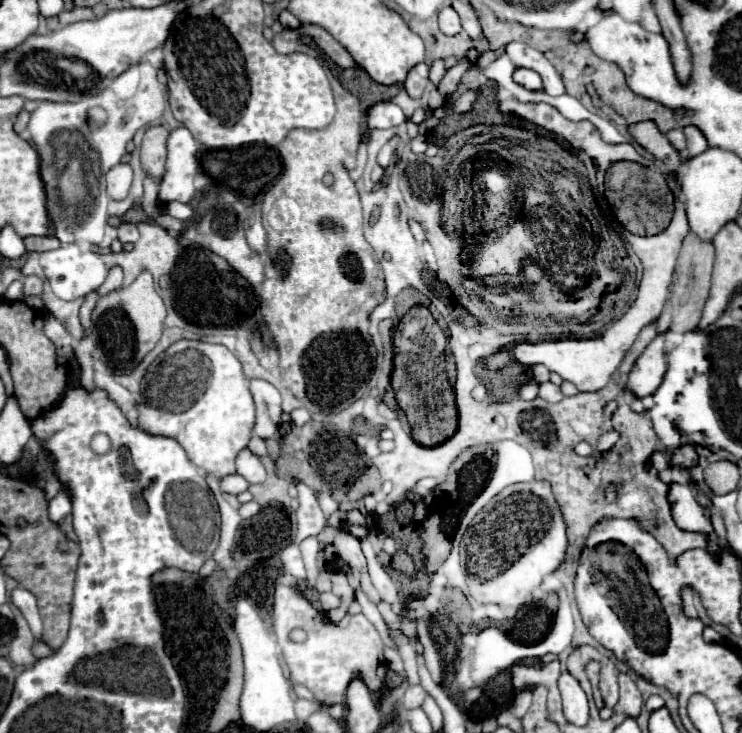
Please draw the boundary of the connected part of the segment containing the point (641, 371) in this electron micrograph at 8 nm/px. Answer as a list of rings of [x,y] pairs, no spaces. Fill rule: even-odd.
[[[658,334],[652,344],[642,352],[642,356],[636,360],[626,390],[630,390],[636,398],[650,396],[658,390],[662,384],[662,378],[666,374],[666,354],[664,354],[664,334]]]

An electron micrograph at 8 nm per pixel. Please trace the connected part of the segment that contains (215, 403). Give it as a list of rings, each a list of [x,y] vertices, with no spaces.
[[[178,340],[164,350],[146,370],[142,380],[144,402],[138,410],[140,428],[152,436],[174,438],[188,454],[188,458],[218,480],[236,474],[236,456],[244,450],[252,438],[252,426],[256,422],[254,402],[248,388],[248,378],[242,372],[238,358],[222,344],[210,344],[202,340]]]

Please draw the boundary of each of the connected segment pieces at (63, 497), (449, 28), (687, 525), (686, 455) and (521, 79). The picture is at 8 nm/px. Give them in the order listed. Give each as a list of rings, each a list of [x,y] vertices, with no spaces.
[[[62,486],[62,490],[50,500],[48,516],[50,516],[52,522],[60,524],[62,518],[64,518],[66,514],[70,514],[70,512],[72,512],[72,498],[70,498],[70,494],[68,494],[68,488]]]
[[[452,6],[440,10],[440,14],[438,14],[438,24],[440,24],[440,30],[442,30],[446,36],[456,36],[456,34],[462,30],[460,18],[458,18],[458,14],[456,14],[456,10],[454,10]]]
[[[672,482],[668,488],[668,502],[672,508],[672,518],[678,528],[688,532],[700,532],[706,538],[714,536],[710,518],[704,516],[704,508],[696,500],[696,494],[690,484]]]
[[[680,446],[674,450],[674,454],[670,456],[670,464],[678,466],[678,468],[688,468],[696,464],[696,452],[692,446]]]
[[[518,68],[514,72],[514,82],[524,86],[526,90],[542,90],[540,76],[534,70],[528,70],[528,68]]]

